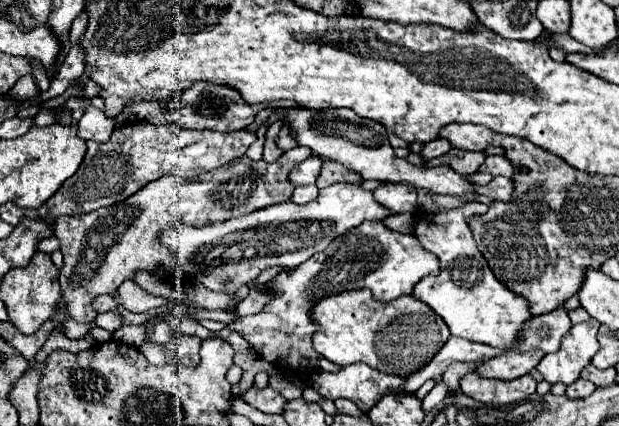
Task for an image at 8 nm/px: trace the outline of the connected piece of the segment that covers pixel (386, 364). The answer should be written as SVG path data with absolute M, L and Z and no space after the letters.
M367 290L341 292L323 298L313 308L313 320L321 326L321 330L313 334L313 348L323 358L339 366L365 362L379 372L401 378L407 378L429 364L451 336L443 318L413 296L401 296L381 304L375 302Z

